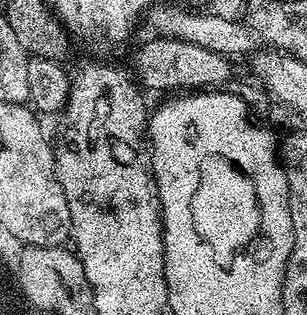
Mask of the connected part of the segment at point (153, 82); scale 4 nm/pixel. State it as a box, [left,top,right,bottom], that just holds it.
[133,37,232,93]

